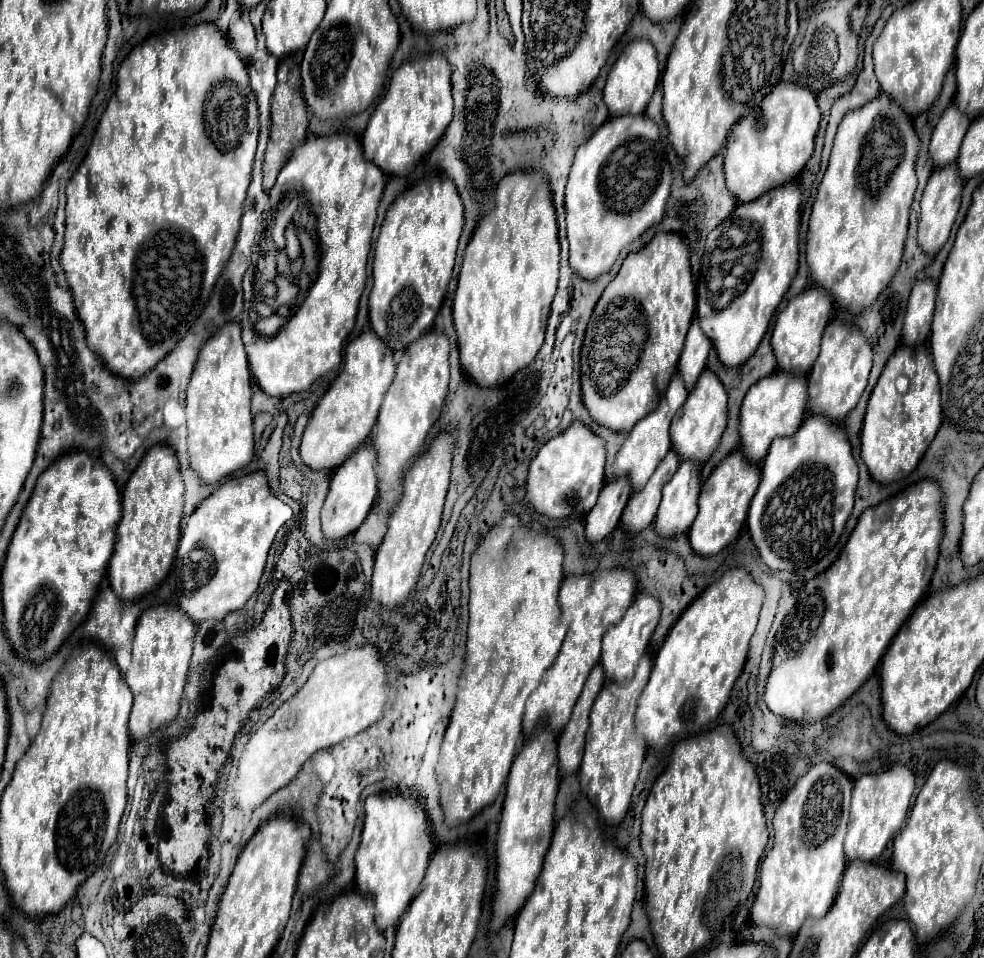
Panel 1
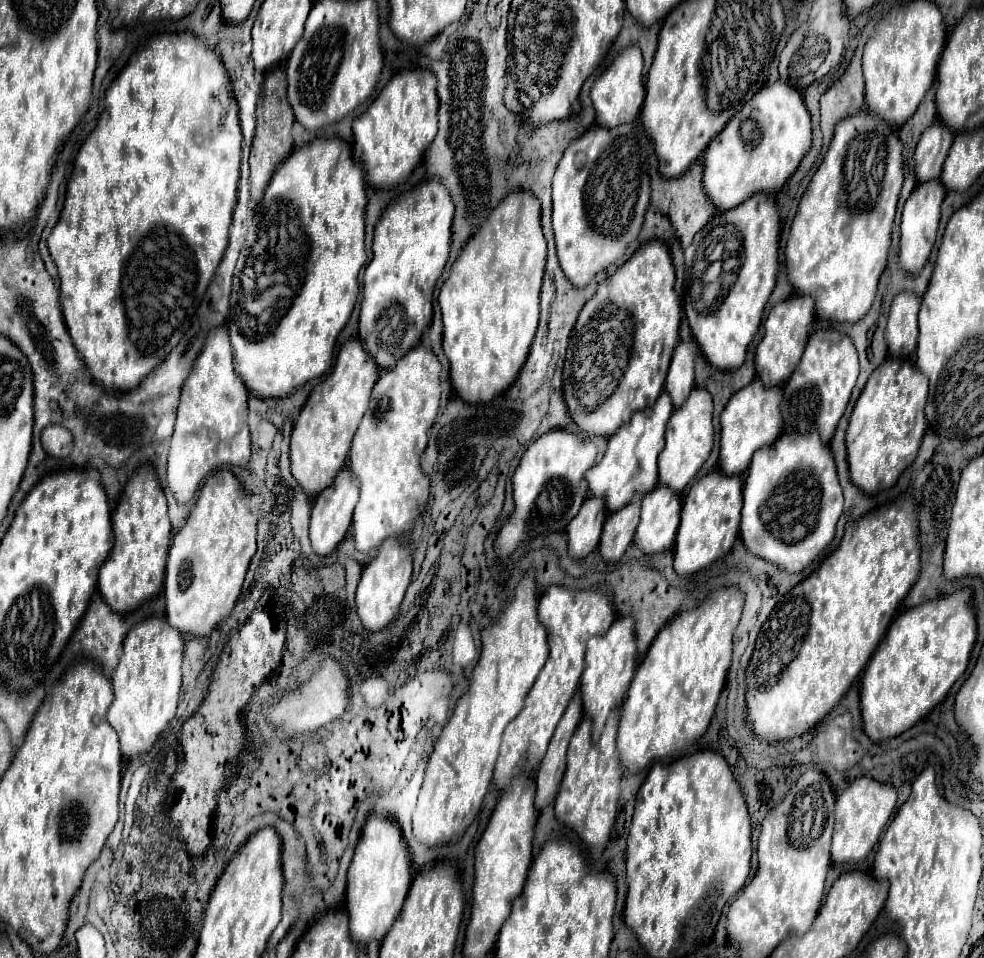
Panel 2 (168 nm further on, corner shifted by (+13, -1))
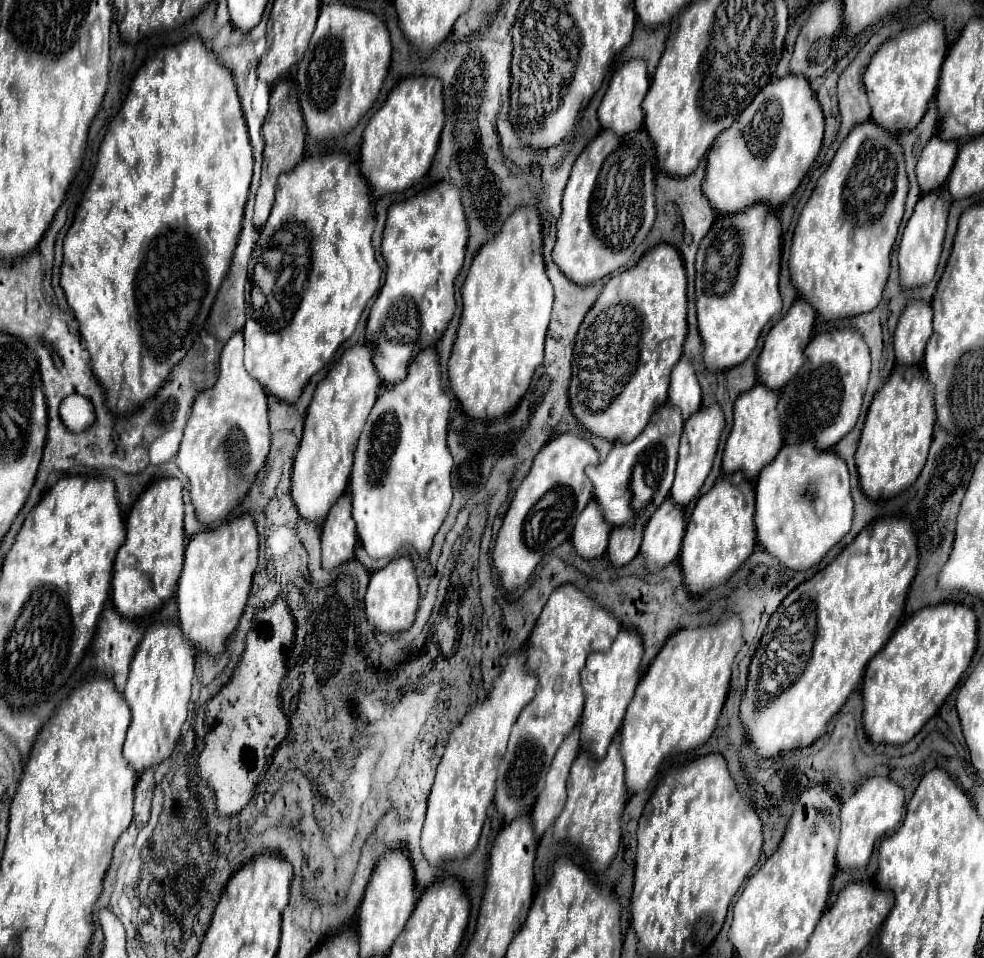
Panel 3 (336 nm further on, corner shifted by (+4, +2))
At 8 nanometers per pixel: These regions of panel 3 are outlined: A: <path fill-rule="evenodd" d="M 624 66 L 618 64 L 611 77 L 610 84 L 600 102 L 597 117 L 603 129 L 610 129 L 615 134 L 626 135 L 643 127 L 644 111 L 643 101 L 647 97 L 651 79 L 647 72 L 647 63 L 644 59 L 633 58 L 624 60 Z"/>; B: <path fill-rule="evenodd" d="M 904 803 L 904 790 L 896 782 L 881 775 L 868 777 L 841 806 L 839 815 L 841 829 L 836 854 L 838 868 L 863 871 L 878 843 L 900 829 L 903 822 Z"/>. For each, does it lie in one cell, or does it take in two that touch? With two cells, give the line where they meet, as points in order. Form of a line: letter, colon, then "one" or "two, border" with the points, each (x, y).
A: one
B: one

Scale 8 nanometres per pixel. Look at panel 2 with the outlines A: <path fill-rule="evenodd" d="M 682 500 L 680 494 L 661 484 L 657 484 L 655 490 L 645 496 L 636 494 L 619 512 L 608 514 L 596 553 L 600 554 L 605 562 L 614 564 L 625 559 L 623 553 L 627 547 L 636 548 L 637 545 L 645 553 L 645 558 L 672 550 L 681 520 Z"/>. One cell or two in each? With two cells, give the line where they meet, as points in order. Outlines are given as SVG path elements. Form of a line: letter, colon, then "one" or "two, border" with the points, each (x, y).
A: two, border (642, 496), (638, 523), (631, 541), (633, 546)

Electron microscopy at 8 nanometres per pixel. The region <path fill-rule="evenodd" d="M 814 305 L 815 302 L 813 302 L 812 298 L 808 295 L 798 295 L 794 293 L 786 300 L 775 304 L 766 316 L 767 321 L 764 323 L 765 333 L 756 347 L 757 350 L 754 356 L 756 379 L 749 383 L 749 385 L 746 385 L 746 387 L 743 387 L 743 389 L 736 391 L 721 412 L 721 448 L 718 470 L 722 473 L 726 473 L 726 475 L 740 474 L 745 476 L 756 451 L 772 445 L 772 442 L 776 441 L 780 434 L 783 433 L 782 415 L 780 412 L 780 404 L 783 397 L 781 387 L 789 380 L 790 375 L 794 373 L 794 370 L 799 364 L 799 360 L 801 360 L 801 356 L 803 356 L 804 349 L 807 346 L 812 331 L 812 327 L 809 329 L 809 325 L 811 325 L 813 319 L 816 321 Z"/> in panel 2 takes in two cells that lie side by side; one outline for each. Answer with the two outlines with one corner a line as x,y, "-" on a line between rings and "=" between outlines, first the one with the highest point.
792,294
786,300
775,304
766,316
764,335
755,351
756,378
767,386
784,386
803,356
809,340
812,327
811,321
816,321
814,314
815,302
808,295
=
759,378
736,391
721,412
721,439
718,470
726,475
745,476
752,457
759,449
772,445
782,430
780,404
783,397
780,386
767,386

